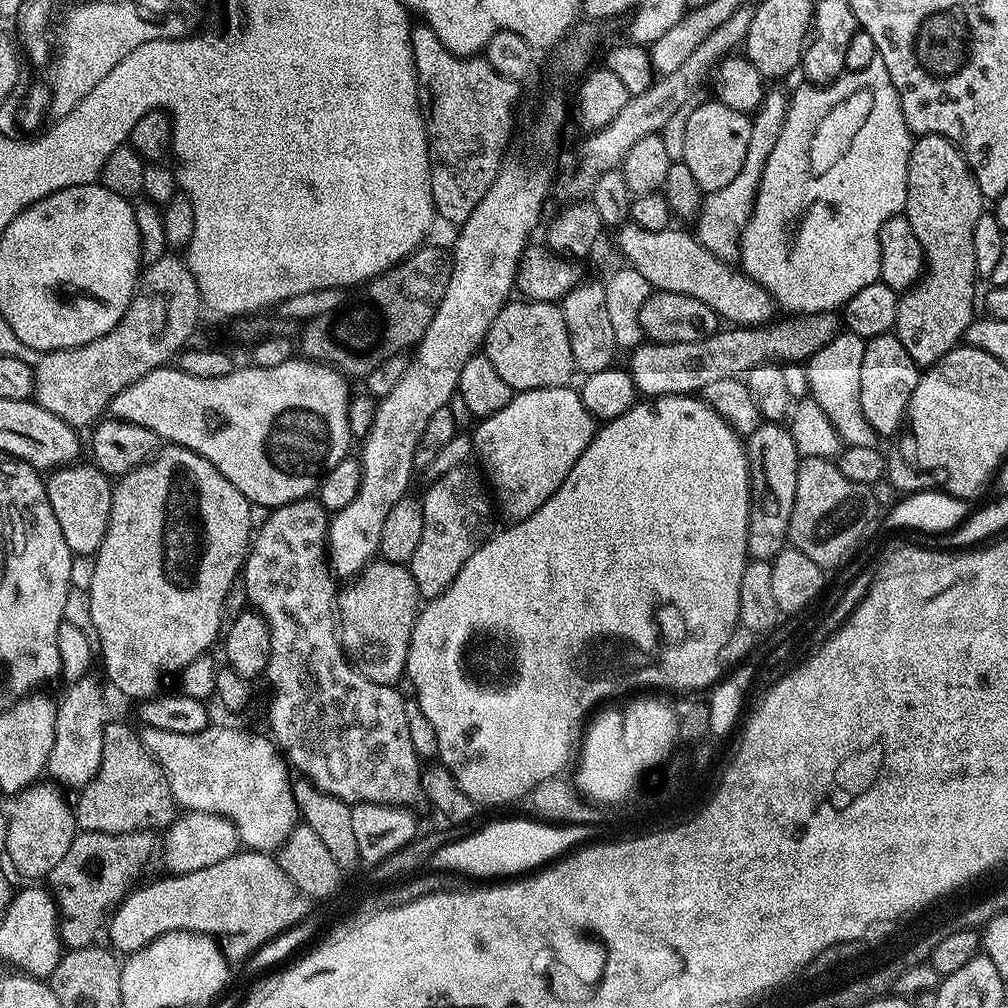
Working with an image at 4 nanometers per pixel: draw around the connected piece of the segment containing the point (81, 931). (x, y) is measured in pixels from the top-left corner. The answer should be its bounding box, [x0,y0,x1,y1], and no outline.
[46,831,157,949]

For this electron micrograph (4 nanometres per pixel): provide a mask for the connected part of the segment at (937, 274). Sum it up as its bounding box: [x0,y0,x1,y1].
[894,134,986,369]

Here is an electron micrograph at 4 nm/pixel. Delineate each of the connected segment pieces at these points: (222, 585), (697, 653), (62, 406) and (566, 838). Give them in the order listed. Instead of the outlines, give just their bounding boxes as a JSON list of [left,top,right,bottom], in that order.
[[87,443,254,702],[404,395,752,806],[32,297,164,427],[429,818,596,878]]

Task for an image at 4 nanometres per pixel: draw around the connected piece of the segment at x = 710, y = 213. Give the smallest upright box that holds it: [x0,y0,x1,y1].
[694,90,788,262]

